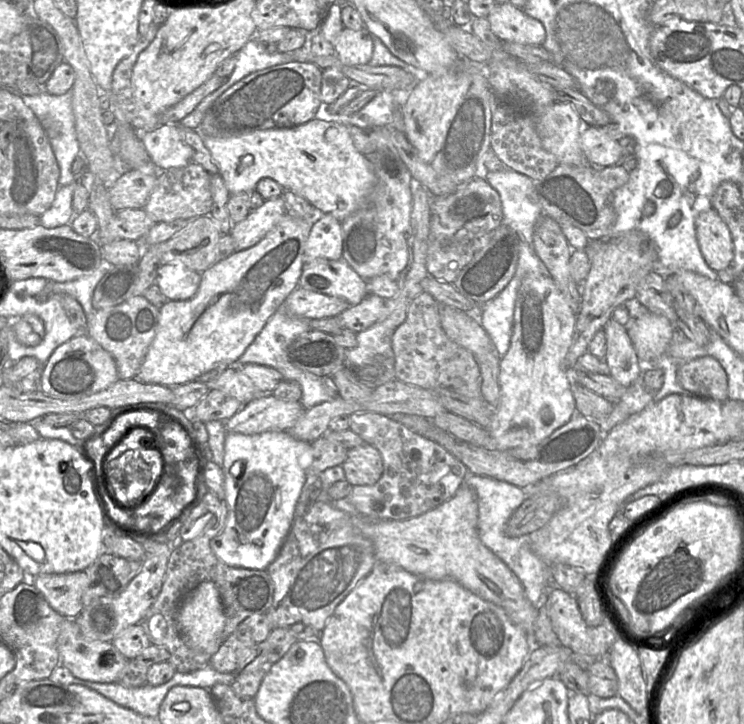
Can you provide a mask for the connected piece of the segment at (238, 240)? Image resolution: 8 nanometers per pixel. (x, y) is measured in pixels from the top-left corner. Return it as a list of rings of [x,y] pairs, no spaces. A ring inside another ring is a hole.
[[[282,196],[268,199],[262,206],[251,210],[244,220],[233,226],[229,233],[235,251],[239,252],[256,245],[278,224],[284,214]]]

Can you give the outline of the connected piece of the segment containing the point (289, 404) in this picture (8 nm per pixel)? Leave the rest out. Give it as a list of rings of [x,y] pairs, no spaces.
[[[263,394],[224,422],[226,433],[255,435],[267,431],[288,431],[305,411],[301,401],[278,399]]]

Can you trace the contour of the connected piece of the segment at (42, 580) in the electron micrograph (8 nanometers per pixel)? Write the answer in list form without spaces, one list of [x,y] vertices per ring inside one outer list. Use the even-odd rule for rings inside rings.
[[[85,571],[41,574],[29,579],[58,614],[76,618],[82,611],[82,598],[89,584]]]

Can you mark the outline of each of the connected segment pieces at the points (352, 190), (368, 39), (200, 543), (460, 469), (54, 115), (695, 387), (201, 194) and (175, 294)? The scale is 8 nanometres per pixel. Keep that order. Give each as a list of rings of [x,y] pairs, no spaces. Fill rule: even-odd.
[[[313,118],[289,128],[256,130],[225,137],[203,136],[203,141],[217,167],[217,173],[223,178],[231,195],[251,193],[260,180],[271,178],[280,184],[284,191],[289,190],[305,198],[320,213],[331,214],[341,222],[362,207],[376,181],[368,157],[356,149],[347,125],[332,120]]]
[[[344,27],[334,44],[334,53],[344,65],[357,66],[370,61],[374,49],[374,36],[363,27],[352,30]]]
[[[221,501],[218,511],[198,537],[190,541],[176,543],[167,563],[162,588],[139,622],[152,645],[164,647],[169,651],[168,661],[179,673],[190,673],[208,665],[212,656],[190,649],[182,640],[178,623],[181,603],[200,583],[213,582],[219,591],[226,617],[223,642],[235,632],[238,625],[247,617],[255,614],[266,614],[273,602],[274,584],[266,570],[228,566],[213,553],[210,541],[222,532],[226,519],[227,505]]]
[[[358,411],[349,415],[349,430],[357,433],[361,436],[361,438],[365,441],[365,443],[369,443],[378,449],[382,456],[383,460],[383,473],[379,480],[371,485],[354,485],[352,486],[352,490],[350,494],[347,496],[349,501],[355,507],[356,512],[362,514],[363,516],[368,516],[371,519],[394,519],[394,520],[404,520],[410,517],[414,517],[420,515],[424,512],[427,512],[441,503],[445,502],[449,498],[451,498],[456,491],[464,484],[464,479],[467,475],[467,467],[459,461],[455,456],[453,456],[450,452],[448,452],[445,448],[439,445],[437,442],[430,440],[412,430],[407,428],[402,423],[394,420],[392,417],[372,411]]]
[[[7,86],[7,92],[20,97],[24,104],[35,113],[46,131],[60,169],[59,186],[68,186],[76,182],[77,179],[74,179],[71,173],[71,166],[76,156],[81,153],[75,131],[71,91],[62,95],[52,95],[47,91],[38,95],[25,95],[15,87]]]
[[[706,355],[681,363],[678,380],[689,394],[716,401],[728,399],[726,372],[712,356]]]
[[[194,162],[185,167],[159,171],[153,191],[143,210],[154,223],[208,216],[213,204],[210,178],[211,175],[201,165]]]
[[[167,263],[158,268],[154,285],[158,286],[167,301],[185,301],[192,298],[201,282],[201,273],[181,263]]]

